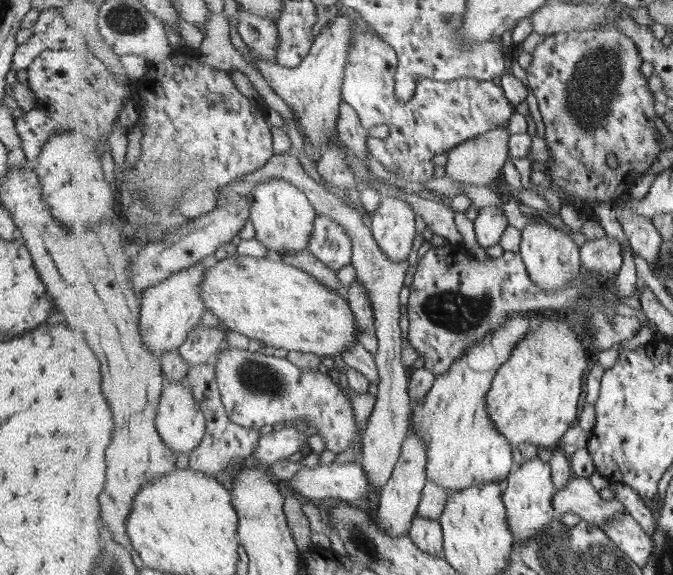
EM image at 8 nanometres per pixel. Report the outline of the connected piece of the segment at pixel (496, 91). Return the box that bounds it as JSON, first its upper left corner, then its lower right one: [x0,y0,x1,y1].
[342,26,517,182]

